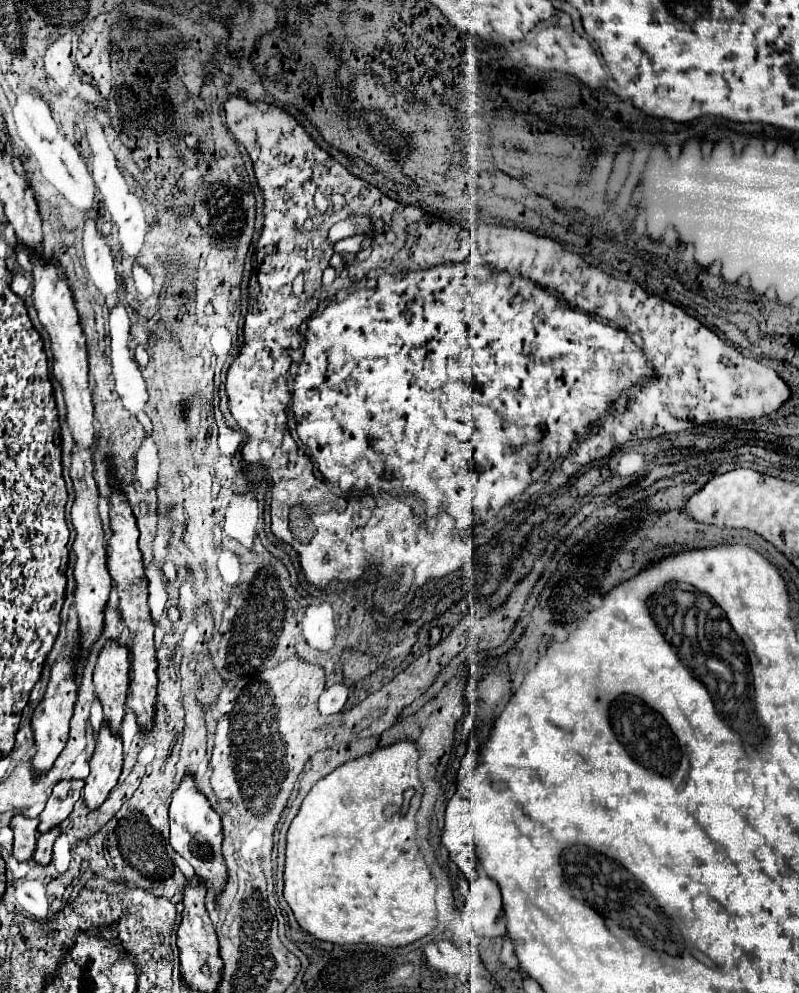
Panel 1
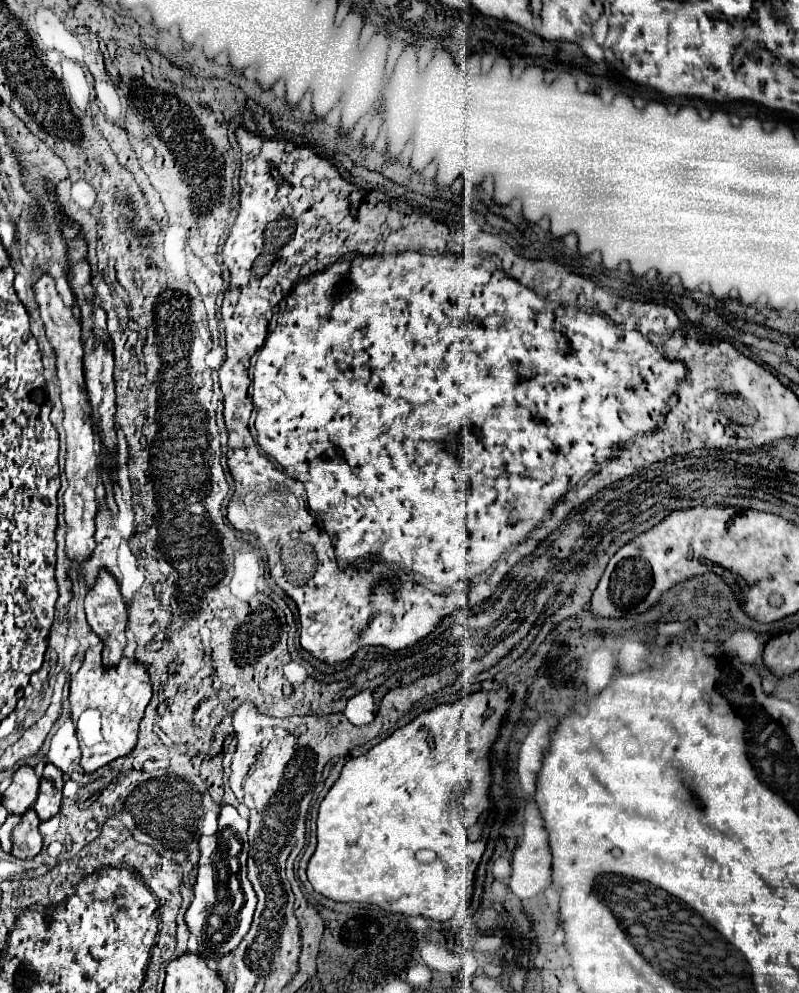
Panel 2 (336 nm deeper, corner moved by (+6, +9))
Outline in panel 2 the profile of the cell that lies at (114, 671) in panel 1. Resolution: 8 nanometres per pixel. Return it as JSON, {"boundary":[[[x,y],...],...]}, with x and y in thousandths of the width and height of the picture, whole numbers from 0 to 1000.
{"boundary":[[[124,575],[124,585],[106,601],[106,615],[109,615],[109,627],[114,635],[129,646],[129,672],[139,674],[149,670],[156,654],[156,629],[159,629],[159,611],[149,597],[149,587],[131,575]]]}

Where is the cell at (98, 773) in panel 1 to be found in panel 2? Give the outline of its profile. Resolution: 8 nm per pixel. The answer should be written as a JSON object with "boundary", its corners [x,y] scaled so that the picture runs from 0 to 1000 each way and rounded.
{"boundary":[[[126,648],[114,652],[106,658],[106,666],[101,670],[101,674],[89,680],[89,696],[86,696],[86,708],[89,708],[89,724],[94,728],[96,734],[96,742],[101,748],[101,772],[109,778],[121,776],[124,772],[144,766],[146,762],[156,762],[171,748],[171,734],[174,734],[174,726],[179,722],[179,716],[184,712],[189,704],[189,688],[184,682],[184,676],[179,670],[174,670],[171,666],[161,666],[161,664],[151,664],[151,668],[136,676],[129,674],[126,670]]]}

